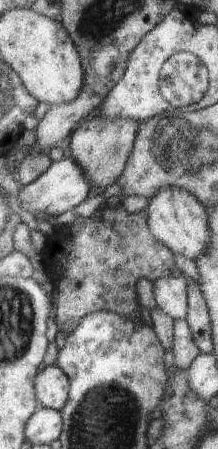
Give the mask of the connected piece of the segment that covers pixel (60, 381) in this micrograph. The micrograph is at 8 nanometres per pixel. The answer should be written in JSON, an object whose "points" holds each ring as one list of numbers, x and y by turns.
{"points":[[53,364,39,372,39,402,43,407,61,411,69,400,70,378]]}

